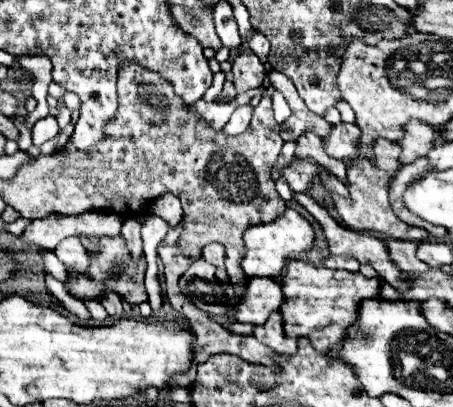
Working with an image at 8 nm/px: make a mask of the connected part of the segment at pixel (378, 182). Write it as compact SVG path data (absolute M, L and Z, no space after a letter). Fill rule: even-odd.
M360 158L356 164L350 164L348 180L350 180L350 186L348 186L350 198L340 198L340 196L332 194L336 210L342 218L342 222L346 224L346 228L356 230L356 232L372 230L372 232L378 232L384 238L412 240L412 242L424 242L424 240L430 238L430 234L424 228L408 226L400 218L396 218L396 214L392 210L392 204L388 200L388 184L392 182L392 174L382 172L378 166L370 164L366 158Z

